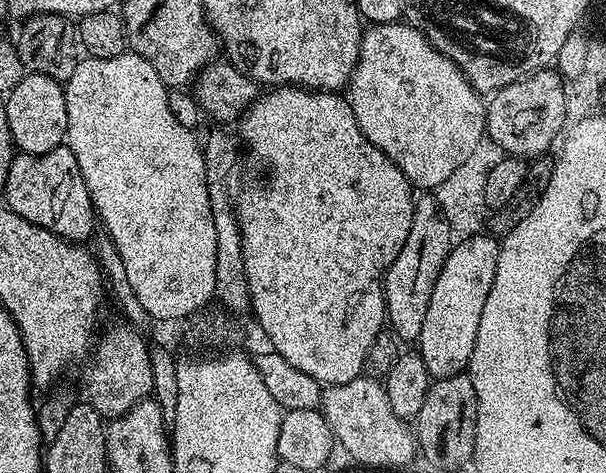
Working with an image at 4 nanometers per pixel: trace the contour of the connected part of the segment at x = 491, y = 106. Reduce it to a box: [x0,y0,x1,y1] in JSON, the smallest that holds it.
[486,69,568,161]

